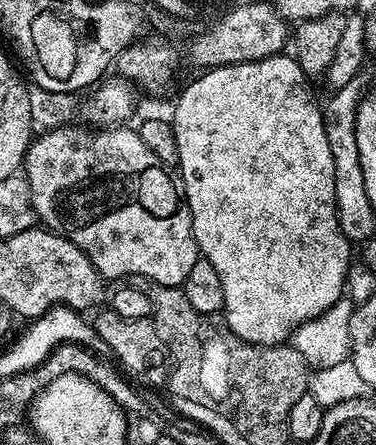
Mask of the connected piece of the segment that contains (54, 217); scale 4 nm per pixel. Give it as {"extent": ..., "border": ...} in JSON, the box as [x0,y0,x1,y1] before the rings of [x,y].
{"extent":[24,126,200,288],"border":[[[63,126],[52,129],[50,132],[35,135],[31,139],[29,148],[26,149],[24,179],[30,191],[30,205],[34,208],[37,223],[76,245],[90,259],[92,266],[98,273],[107,281],[118,280],[114,282],[122,282],[132,276],[143,276],[152,282],[160,282],[164,286],[172,286],[173,288],[181,286],[184,278],[188,278],[188,273],[192,271],[192,266],[196,266],[200,253],[192,230],[190,208],[186,204],[186,197],[179,181],[175,177],[173,180],[170,177],[173,175],[168,171],[166,165],[160,162],[160,158],[156,158],[156,154],[152,154],[152,150],[148,150],[148,146],[144,146],[144,142],[140,142],[138,133],[133,127],[111,126],[97,130],[91,130],[89,127],[86,127],[87,129],[72,127]]]}

